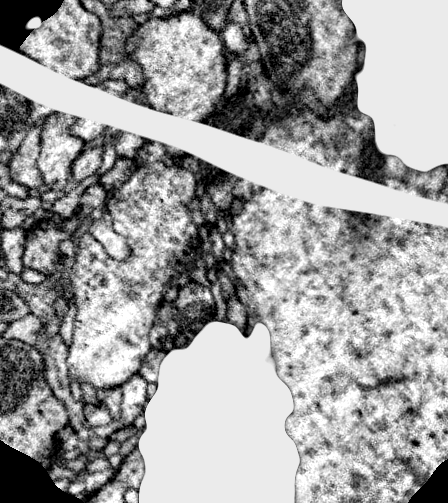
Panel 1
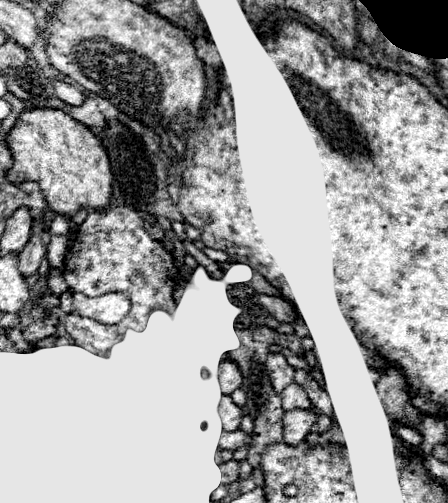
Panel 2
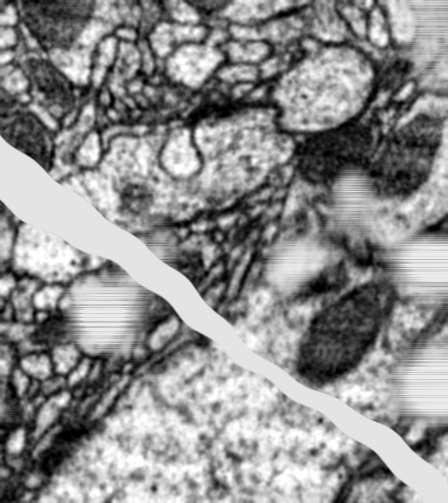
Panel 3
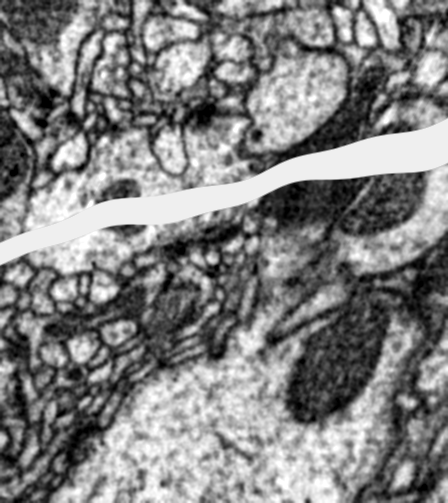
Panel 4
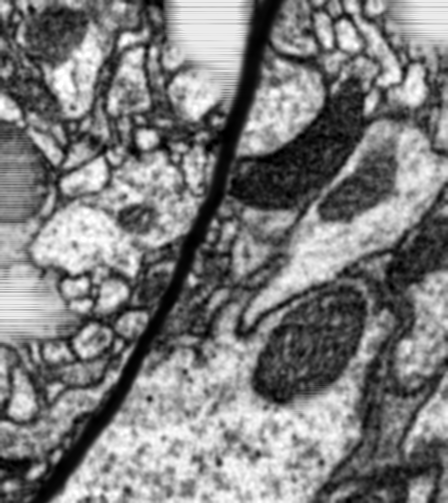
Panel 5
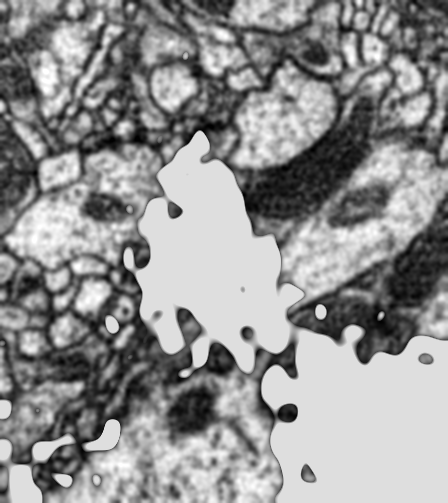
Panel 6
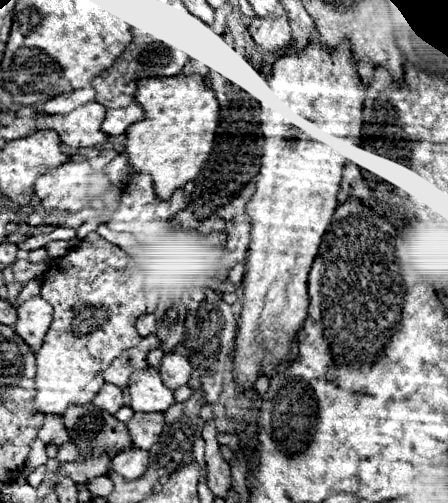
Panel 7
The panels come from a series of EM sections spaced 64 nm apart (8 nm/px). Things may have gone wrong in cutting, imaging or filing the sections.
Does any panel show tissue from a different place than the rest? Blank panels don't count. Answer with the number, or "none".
none

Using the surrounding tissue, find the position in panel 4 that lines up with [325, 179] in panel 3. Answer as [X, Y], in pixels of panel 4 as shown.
[305, 218]

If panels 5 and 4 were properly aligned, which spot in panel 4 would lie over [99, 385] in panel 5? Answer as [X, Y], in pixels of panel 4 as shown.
[84, 386]

